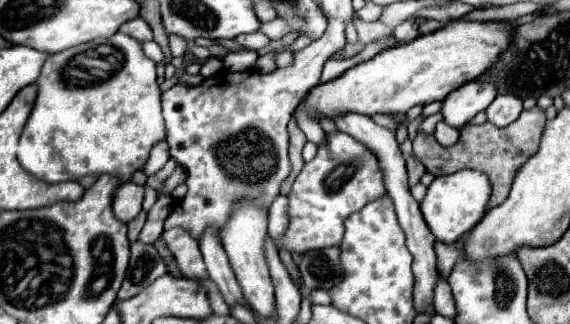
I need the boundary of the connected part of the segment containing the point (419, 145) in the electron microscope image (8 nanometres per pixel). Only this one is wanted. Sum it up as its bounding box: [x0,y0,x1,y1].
[413,105,547,209]

